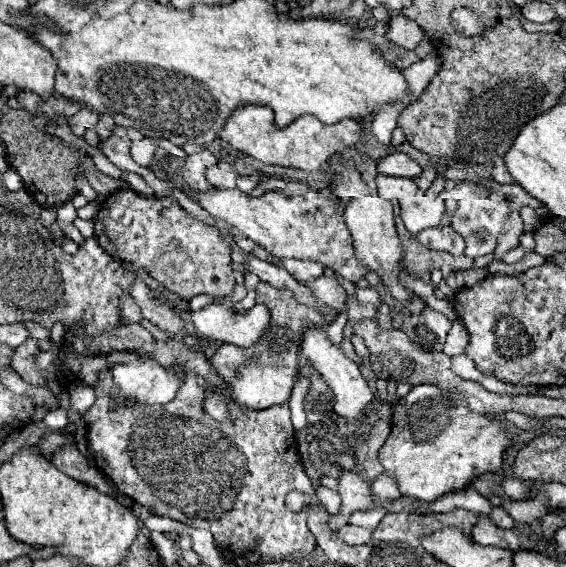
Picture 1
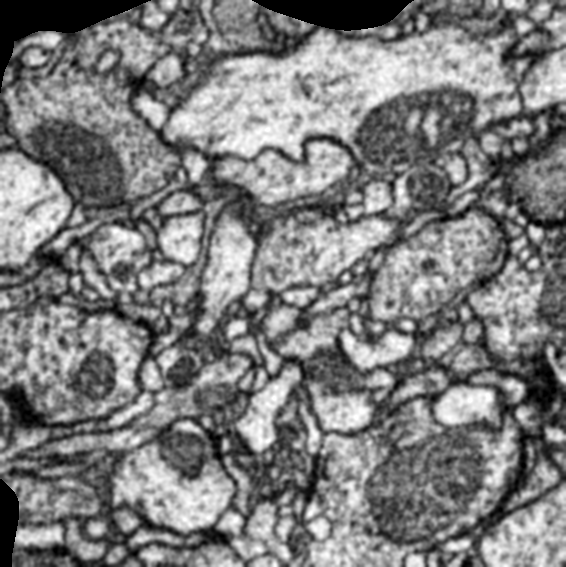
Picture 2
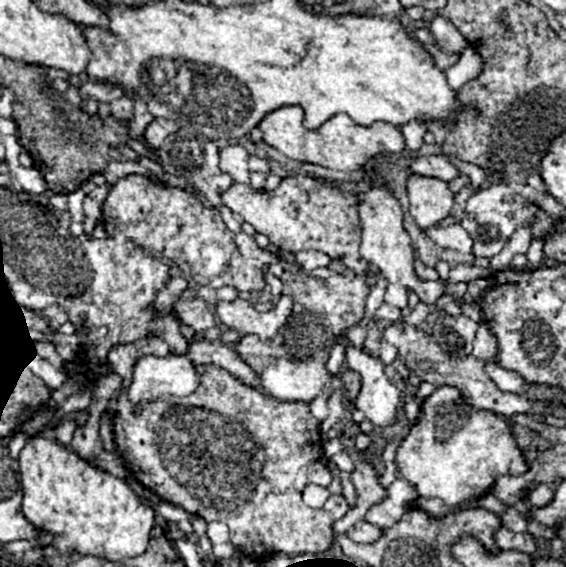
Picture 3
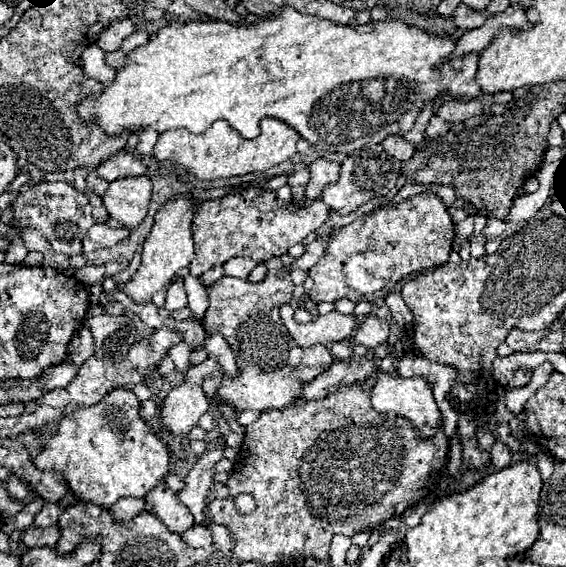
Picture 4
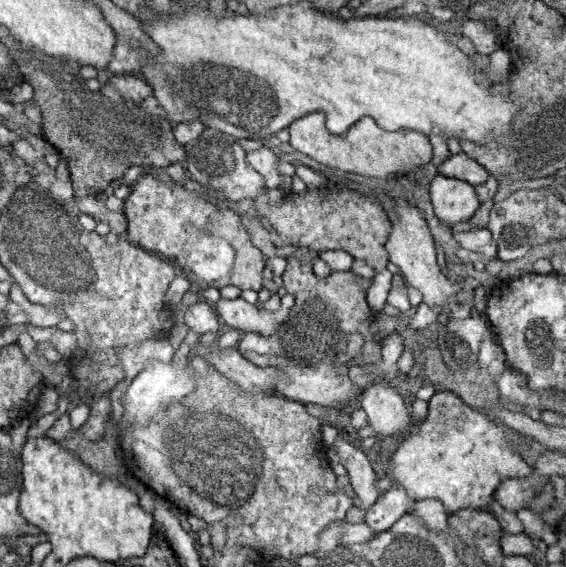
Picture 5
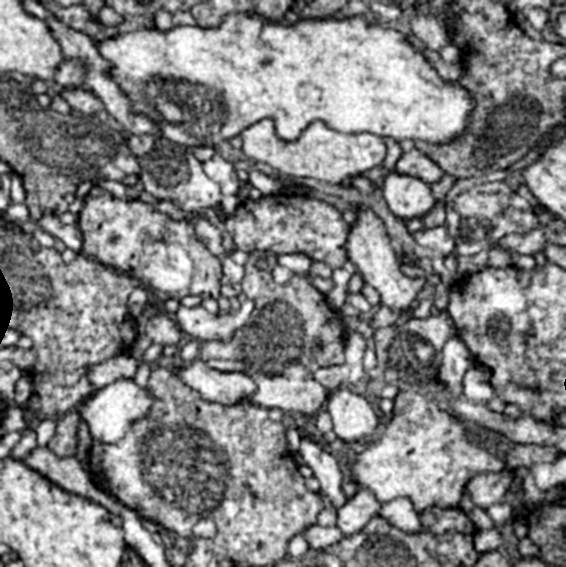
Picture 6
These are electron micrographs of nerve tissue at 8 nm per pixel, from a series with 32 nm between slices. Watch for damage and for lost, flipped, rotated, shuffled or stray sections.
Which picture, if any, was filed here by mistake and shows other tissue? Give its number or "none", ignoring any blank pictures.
none

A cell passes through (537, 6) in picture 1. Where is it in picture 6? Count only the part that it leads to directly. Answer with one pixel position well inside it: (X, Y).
(538, 18)

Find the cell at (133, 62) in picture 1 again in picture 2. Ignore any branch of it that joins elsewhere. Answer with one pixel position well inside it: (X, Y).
(398, 103)

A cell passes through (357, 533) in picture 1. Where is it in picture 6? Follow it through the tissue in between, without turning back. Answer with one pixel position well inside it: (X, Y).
(320, 537)

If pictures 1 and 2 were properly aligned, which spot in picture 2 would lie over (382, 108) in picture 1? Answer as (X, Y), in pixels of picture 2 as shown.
(194, 145)

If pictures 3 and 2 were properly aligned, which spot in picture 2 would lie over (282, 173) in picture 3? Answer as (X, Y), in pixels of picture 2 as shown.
(329, 209)

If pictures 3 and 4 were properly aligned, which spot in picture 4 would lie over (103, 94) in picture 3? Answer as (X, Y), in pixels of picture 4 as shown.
(459, 115)

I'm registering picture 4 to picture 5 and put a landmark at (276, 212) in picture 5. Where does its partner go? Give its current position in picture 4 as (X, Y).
(304, 223)

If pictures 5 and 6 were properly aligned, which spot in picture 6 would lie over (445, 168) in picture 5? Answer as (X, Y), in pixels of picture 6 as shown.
(398, 166)

